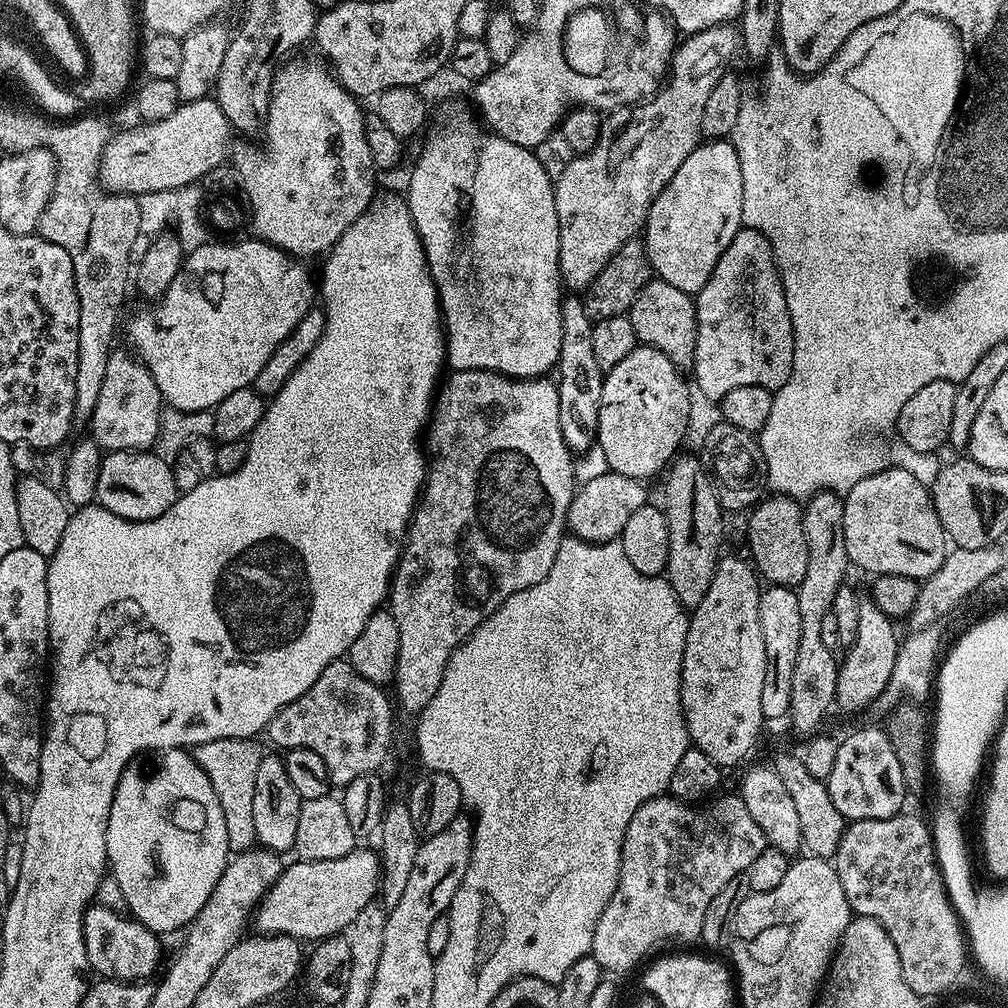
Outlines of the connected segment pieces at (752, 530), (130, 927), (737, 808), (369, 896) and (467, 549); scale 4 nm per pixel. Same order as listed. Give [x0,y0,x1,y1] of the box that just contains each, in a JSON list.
[[748,494,808,588],[84,903,161,982],[590,794,766,973],[254,846,381,942],[390,370,578,714]]

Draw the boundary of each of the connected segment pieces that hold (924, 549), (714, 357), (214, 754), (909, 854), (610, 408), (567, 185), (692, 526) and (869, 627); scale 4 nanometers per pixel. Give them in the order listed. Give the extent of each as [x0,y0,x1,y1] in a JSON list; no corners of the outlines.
[[842,470,950,582],[690,226,794,402],[191,738,265,853],[834,814,970,998],[596,344,693,482],[554,23,741,290],[663,456,726,610],[835,598,901,712]]

